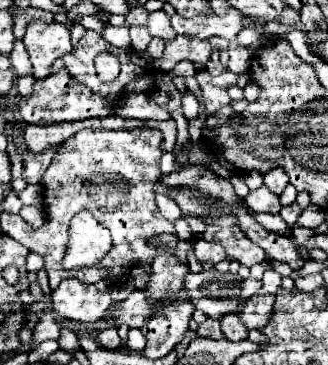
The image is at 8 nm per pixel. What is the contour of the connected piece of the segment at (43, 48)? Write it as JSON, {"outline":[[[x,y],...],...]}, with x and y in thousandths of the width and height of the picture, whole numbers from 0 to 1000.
{"outline":[[[104,52],[98,63],[85,63],[73,123],[104,178],[110,216],[146,211],[159,200],[165,167],[220,140],[207,74],[171,58],[134,63],[134,58]]]}

